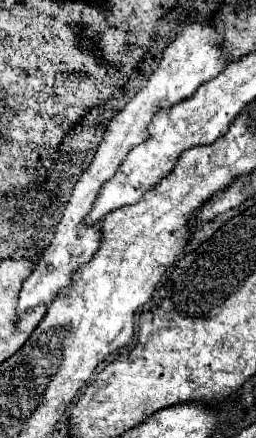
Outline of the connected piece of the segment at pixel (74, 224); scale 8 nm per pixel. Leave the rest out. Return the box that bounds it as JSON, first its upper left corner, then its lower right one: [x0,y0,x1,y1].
[18,20,226,314]

